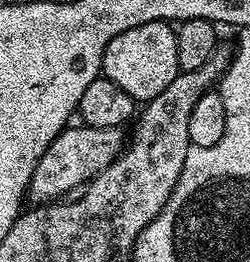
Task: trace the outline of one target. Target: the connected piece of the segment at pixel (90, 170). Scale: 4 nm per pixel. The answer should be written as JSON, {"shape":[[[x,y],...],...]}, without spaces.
{"shape":[[[80,123],[74,124],[72,127],[66,127],[43,151],[43,155],[39,159],[39,163],[29,180],[28,200],[33,203],[51,203],[64,195],[72,194],[69,193],[72,189],[78,188],[77,190],[80,190],[82,186],[92,181],[98,173],[107,168],[121,154],[126,144],[127,133],[124,128],[91,127],[90,125]]]}

